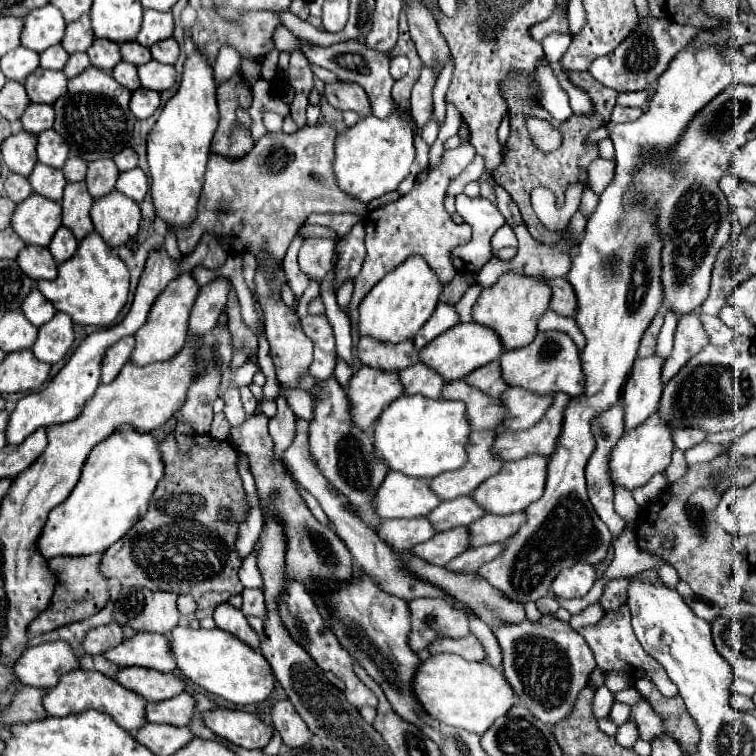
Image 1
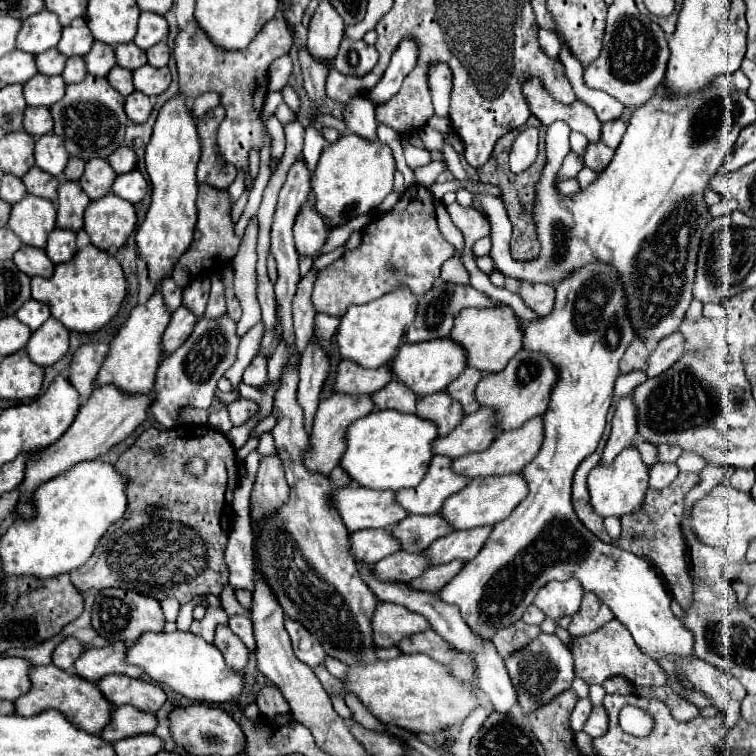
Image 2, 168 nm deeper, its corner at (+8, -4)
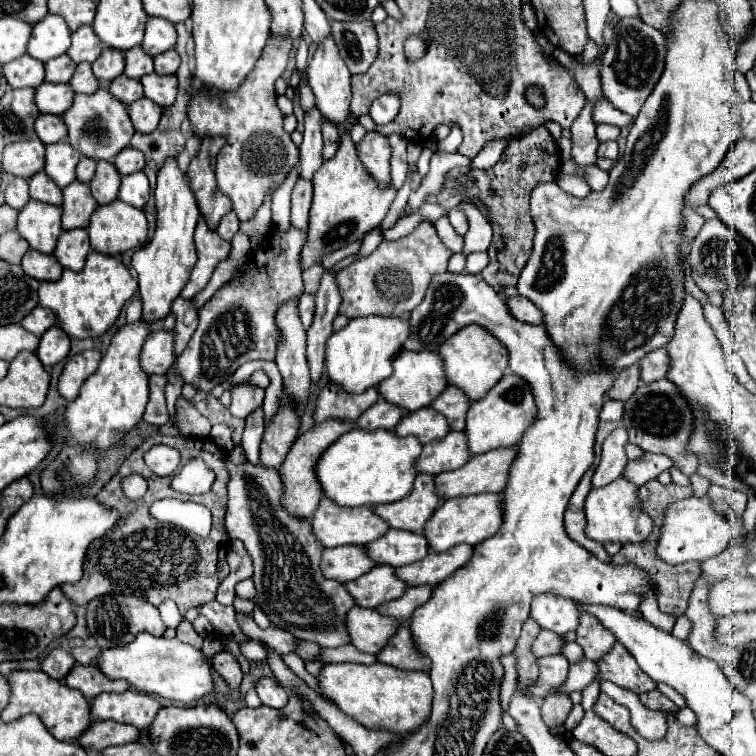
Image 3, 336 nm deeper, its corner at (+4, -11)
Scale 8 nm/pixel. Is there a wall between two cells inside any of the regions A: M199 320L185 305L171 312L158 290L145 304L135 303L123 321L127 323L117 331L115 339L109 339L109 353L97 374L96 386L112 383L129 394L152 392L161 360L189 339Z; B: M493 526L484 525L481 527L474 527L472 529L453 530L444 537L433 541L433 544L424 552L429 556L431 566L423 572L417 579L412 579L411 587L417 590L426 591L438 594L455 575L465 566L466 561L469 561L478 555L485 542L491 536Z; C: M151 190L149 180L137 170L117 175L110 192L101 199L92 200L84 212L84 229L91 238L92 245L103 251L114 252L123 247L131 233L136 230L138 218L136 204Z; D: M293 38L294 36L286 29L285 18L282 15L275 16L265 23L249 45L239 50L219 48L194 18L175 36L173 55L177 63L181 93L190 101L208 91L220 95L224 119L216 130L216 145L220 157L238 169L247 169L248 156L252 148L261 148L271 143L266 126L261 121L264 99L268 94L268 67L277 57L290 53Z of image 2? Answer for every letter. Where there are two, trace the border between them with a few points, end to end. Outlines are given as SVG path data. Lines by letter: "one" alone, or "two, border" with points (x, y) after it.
A: two, border (172, 312), (168, 325), (161, 336), (162, 353), (164, 355)
B: two, border (465, 562), (457, 558), (431, 566)
C: two, border (110, 192), (125, 198), (135, 205)
D: one

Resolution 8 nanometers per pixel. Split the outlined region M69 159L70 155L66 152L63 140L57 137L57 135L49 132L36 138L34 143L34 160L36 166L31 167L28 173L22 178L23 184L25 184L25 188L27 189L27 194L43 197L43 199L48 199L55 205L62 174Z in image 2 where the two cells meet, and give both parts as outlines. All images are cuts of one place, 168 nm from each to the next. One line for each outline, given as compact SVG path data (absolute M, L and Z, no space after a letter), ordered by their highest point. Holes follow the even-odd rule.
M52 132L42 134L34 143L34 160L38 169L62 179L70 155L66 152L63 140Z
M33 166L22 180L27 189L27 194L43 197L43 199L52 201L54 205L56 204L60 178L54 177L51 173L43 171L43 169L38 169L37 166Z

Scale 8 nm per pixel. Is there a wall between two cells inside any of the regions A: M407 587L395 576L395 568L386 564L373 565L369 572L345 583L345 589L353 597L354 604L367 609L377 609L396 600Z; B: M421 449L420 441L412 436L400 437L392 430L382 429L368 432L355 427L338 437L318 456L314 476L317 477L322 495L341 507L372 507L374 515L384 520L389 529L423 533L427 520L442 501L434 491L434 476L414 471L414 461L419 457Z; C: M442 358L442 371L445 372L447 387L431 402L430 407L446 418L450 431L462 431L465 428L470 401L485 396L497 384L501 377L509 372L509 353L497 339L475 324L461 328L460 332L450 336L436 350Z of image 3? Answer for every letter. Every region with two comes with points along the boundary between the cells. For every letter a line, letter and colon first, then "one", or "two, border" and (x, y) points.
A: one
B: two, border (418, 474), (412, 481), (412, 487), (406, 495), (395, 501), (380, 503), (372, 507)
C: two, border (447, 386), (456, 387), (469, 401)

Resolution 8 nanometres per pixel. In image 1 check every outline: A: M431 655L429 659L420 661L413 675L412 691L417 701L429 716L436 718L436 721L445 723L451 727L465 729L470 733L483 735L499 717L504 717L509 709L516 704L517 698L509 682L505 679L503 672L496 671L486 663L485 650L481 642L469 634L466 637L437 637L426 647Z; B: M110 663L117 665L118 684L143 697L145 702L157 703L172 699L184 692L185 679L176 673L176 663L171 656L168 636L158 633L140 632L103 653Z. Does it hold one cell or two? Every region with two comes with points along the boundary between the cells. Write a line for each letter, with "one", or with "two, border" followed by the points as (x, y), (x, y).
A: two, border (431, 655), (438, 652), (451, 652), (463, 656), (467, 660), (483, 661)
B: two, border (118, 669), (122, 666), (136, 665), (154, 668), (161, 672), (173, 671), (175, 673)

